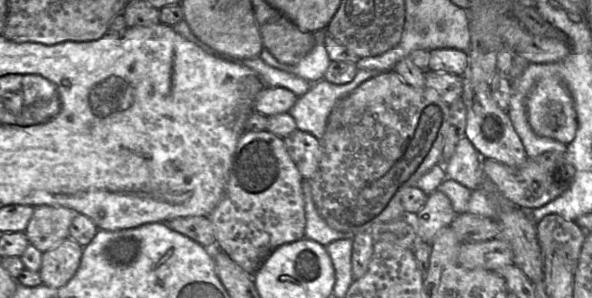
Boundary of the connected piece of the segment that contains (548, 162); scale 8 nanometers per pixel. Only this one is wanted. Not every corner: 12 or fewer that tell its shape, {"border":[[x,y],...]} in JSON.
{"border":[[566,153],[517,167],[482,158],[483,174],[524,210],[571,186]]}

